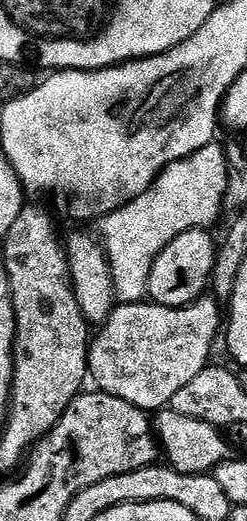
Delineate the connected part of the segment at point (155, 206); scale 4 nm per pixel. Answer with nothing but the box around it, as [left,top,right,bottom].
[99,143,231,303]

